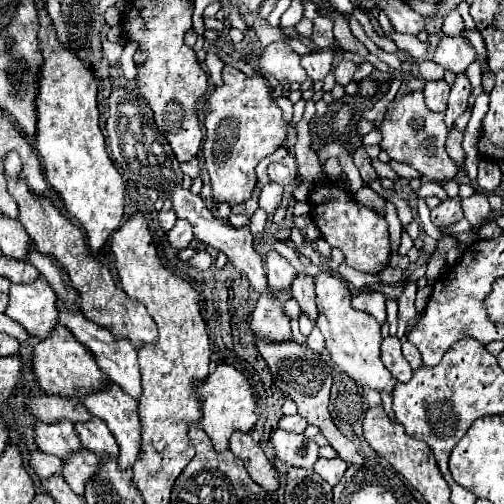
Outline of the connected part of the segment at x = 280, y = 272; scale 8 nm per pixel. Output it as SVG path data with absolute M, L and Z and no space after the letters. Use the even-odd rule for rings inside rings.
M275 250L265 256L265 270L267 270L269 284L273 284L273 288L277 288L281 292L287 292L291 288L293 276L297 276L295 268Z

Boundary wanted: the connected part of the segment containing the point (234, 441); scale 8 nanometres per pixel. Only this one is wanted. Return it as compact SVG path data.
M233 432L229 440L231 452L243 460L249 476L267 492L275 492L279 486L277 470L271 466L269 458L265 456L261 444L253 442L249 432Z

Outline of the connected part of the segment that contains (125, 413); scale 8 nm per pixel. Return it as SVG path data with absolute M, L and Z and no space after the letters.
M109 384L107 390L85 396L81 402L93 416L107 422L121 448L119 468L131 468L141 454L141 420L137 400L127 396L117 384Z

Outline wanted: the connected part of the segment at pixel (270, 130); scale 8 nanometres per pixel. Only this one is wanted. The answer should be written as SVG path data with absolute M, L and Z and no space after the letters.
M225 66L223 68L223 86L215 88L205 104L205 128L207 128L207 138L203 144L203 156L205 156L205 166L207 166L207 172L211 178L213 198L217 202L229 202L229 206L249 200L253 186L257 182L255 166L265 156L273 154L287 138L287 124L283 120L283 112L271 96L271 88L267 84L267 78L261 74L247 76L233 66Z

